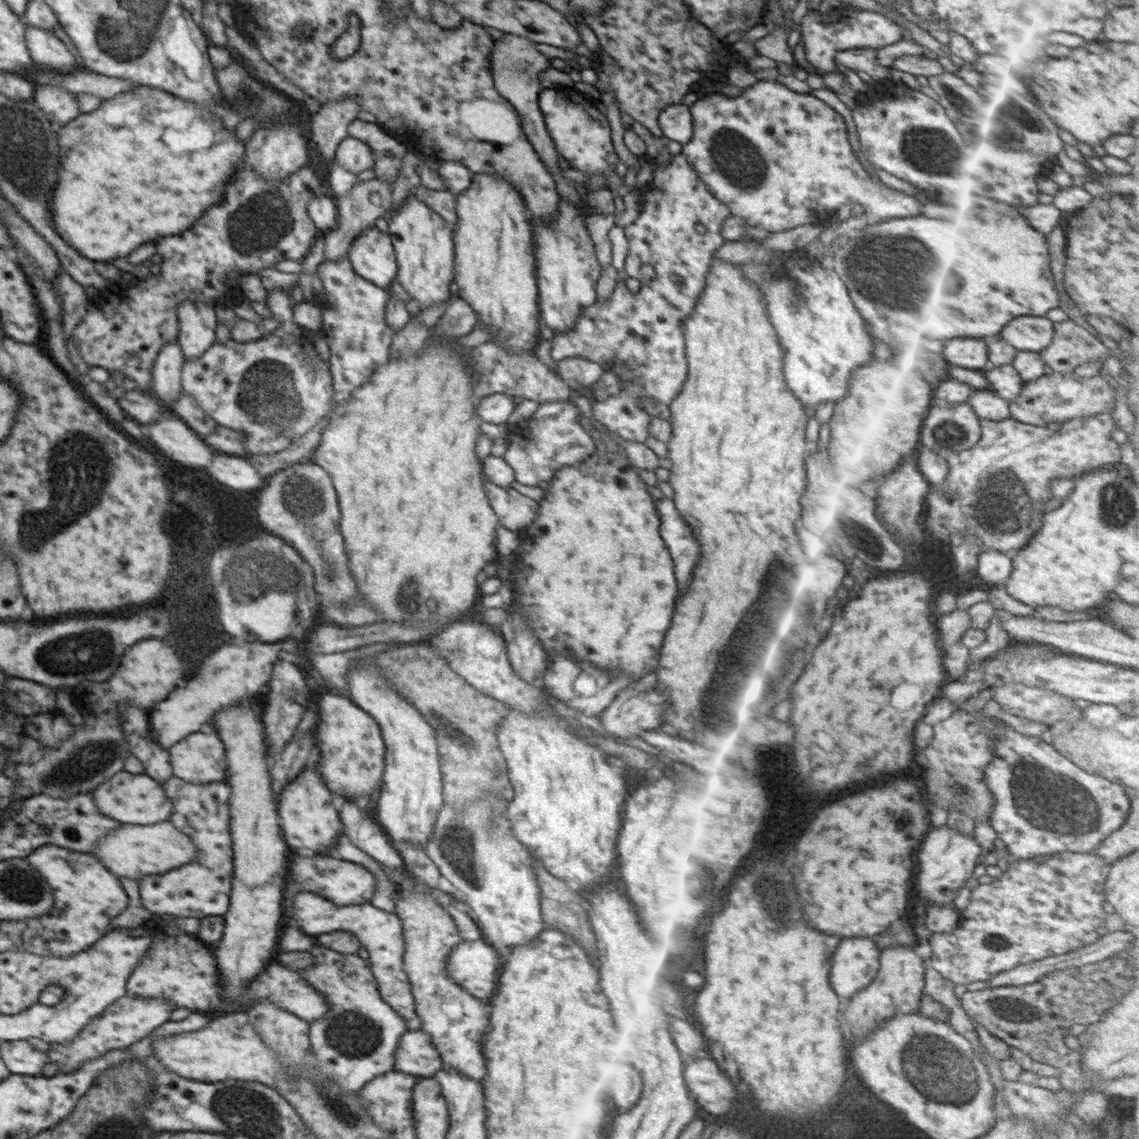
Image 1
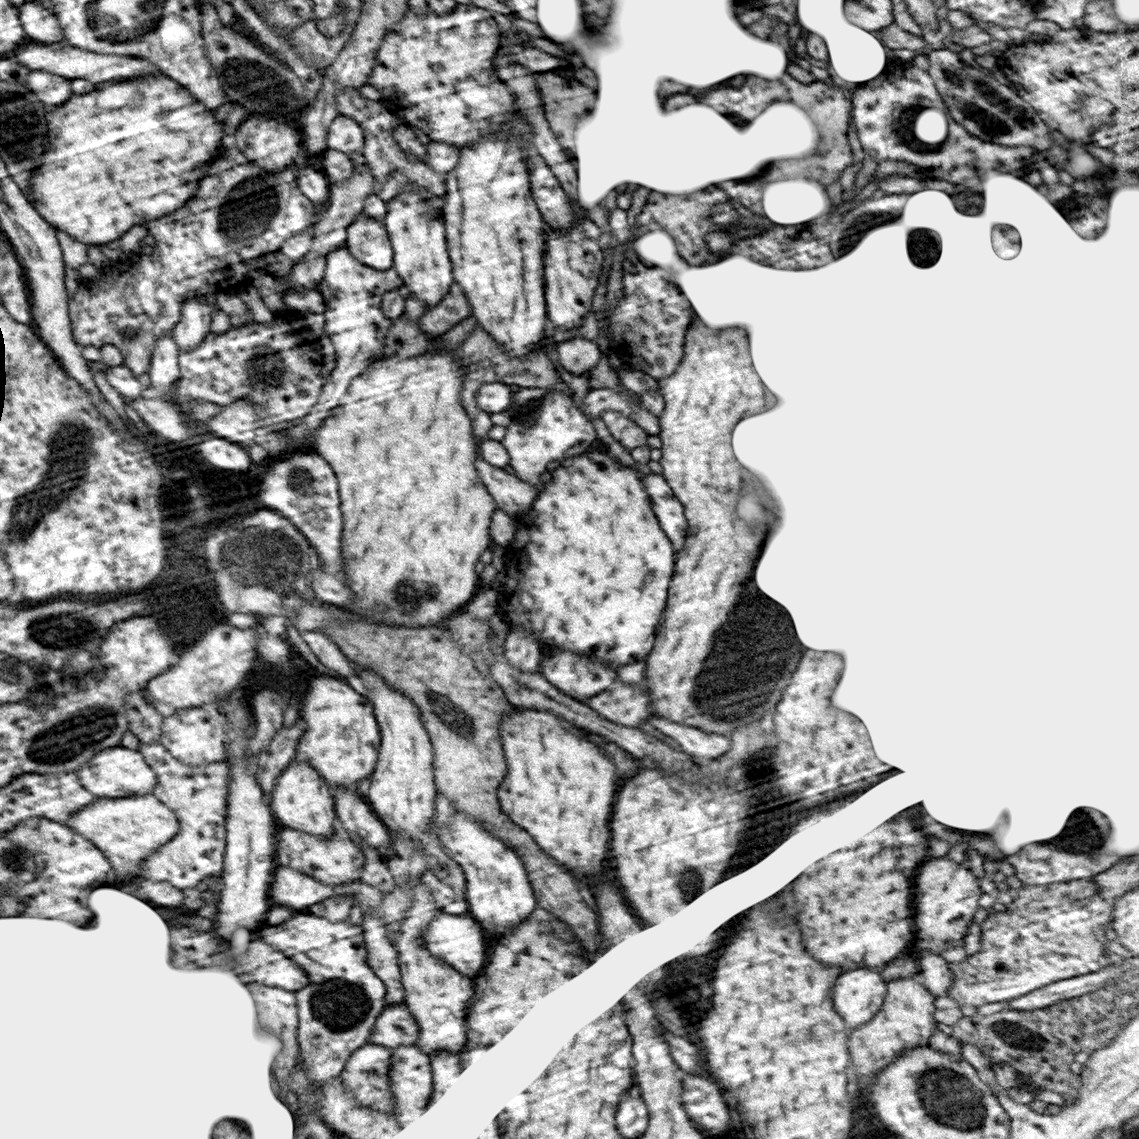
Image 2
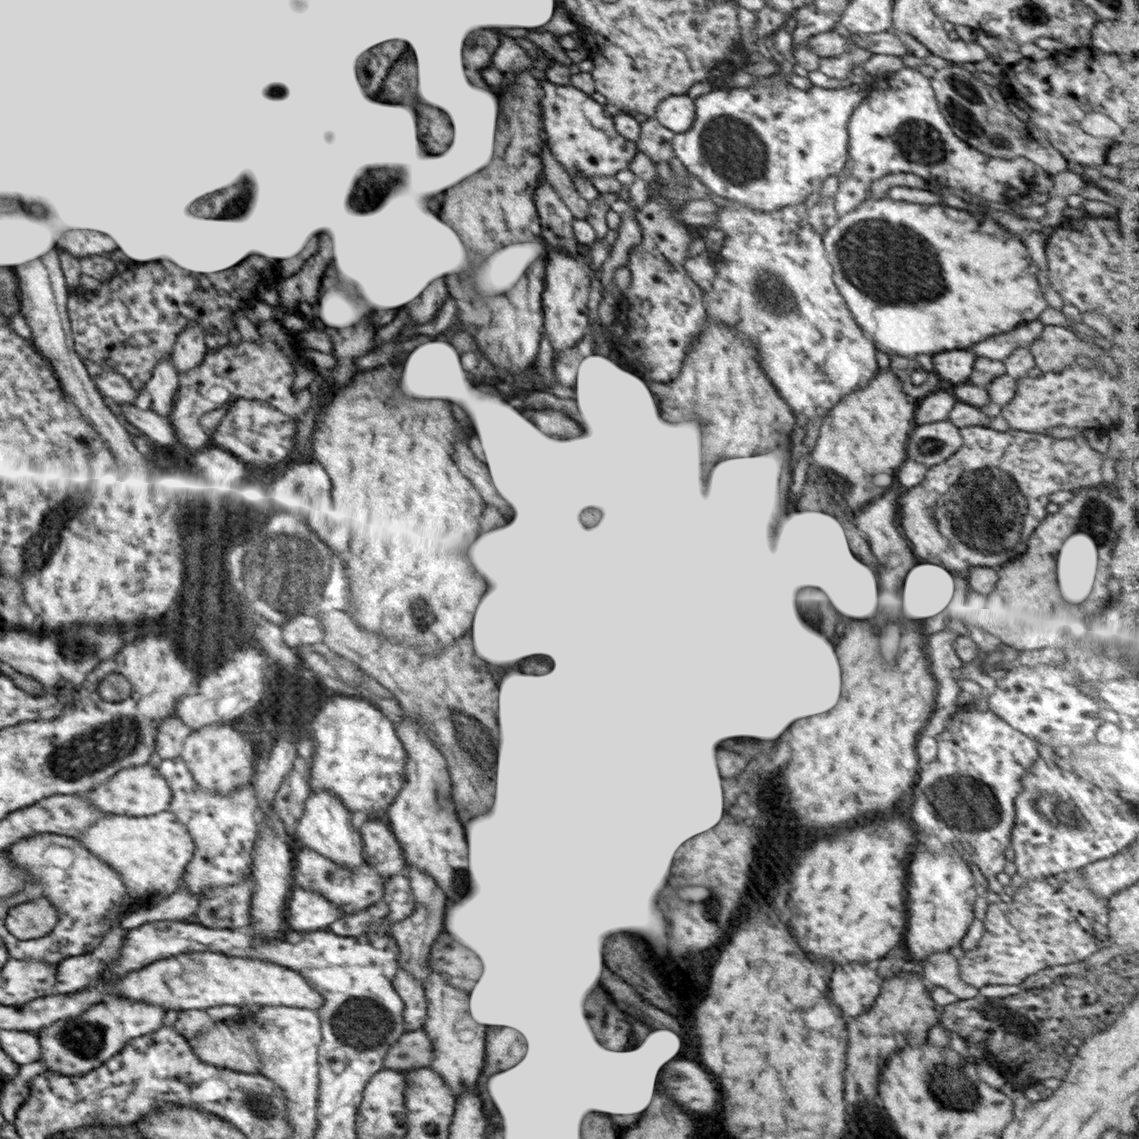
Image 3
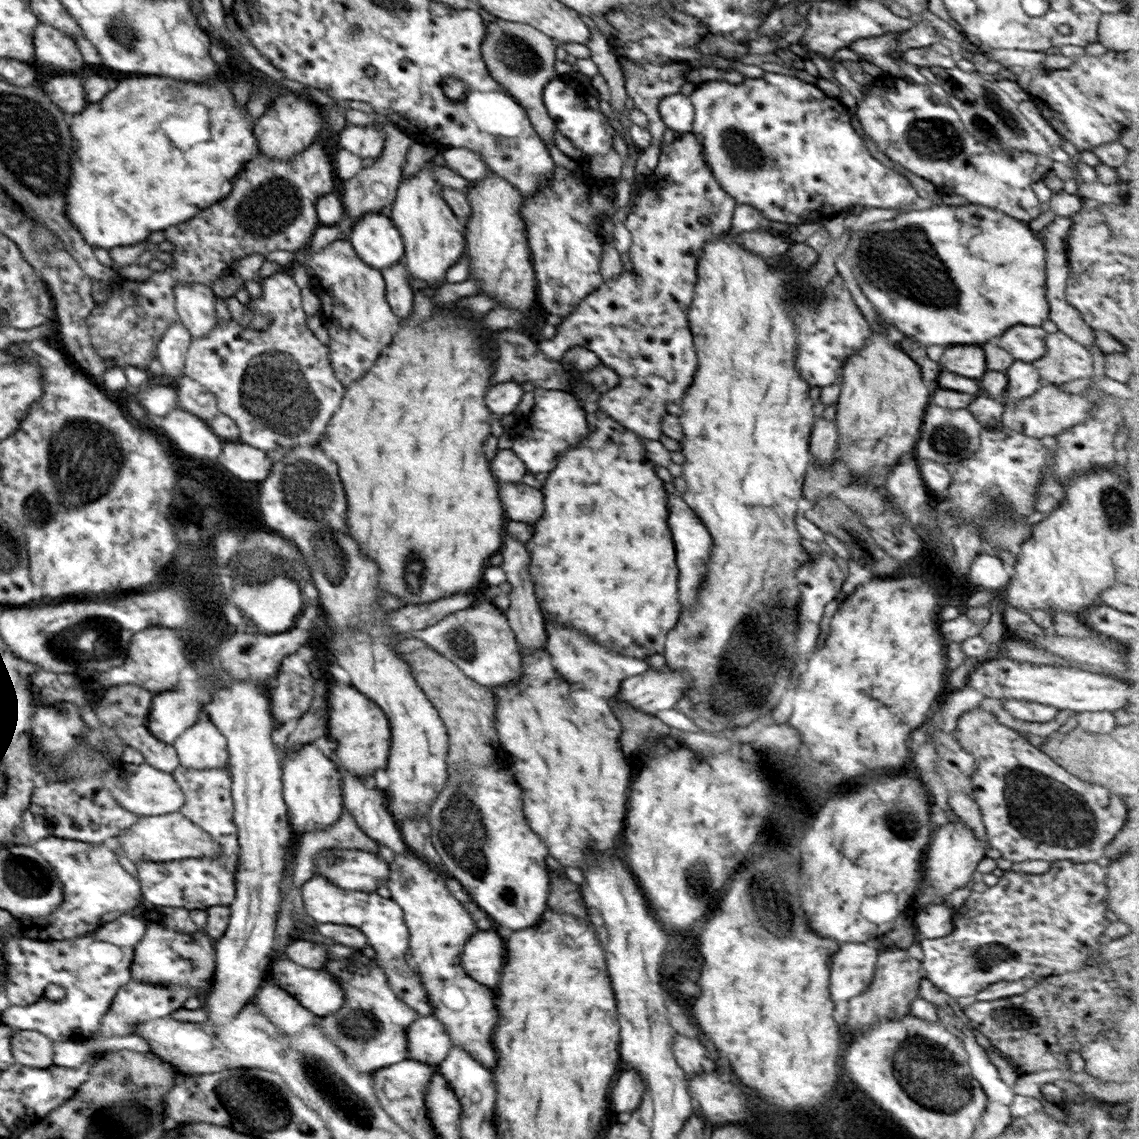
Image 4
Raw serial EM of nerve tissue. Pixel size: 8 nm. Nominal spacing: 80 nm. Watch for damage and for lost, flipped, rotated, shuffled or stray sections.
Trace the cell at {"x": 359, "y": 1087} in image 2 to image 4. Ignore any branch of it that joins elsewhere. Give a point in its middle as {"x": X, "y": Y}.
{"x": 400, "y": 1089}

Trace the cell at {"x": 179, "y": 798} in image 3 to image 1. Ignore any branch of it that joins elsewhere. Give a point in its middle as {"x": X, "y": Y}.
{"x": 203, "y": 888}

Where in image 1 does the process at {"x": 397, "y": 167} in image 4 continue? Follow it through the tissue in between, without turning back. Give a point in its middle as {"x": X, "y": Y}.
{"x": 368, "y": 201}

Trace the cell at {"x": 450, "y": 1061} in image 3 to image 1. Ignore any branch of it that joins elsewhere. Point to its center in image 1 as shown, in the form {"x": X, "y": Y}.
{"x": 457, "y": 1025}

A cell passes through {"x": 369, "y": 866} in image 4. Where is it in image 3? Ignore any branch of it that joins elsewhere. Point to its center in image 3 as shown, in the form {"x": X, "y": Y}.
{"x": 353, "y": 890}

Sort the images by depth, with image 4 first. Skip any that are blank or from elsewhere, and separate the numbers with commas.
4, 1, 2, 3

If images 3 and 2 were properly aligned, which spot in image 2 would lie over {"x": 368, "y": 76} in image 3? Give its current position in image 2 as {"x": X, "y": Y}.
{"x": 365, "y": 61}

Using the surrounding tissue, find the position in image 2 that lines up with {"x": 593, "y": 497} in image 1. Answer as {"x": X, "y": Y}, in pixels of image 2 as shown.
{"x": 592, "y": 481}

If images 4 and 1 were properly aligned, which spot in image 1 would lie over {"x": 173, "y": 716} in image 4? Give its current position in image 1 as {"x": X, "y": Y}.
{"x": 169, "y": 725}

